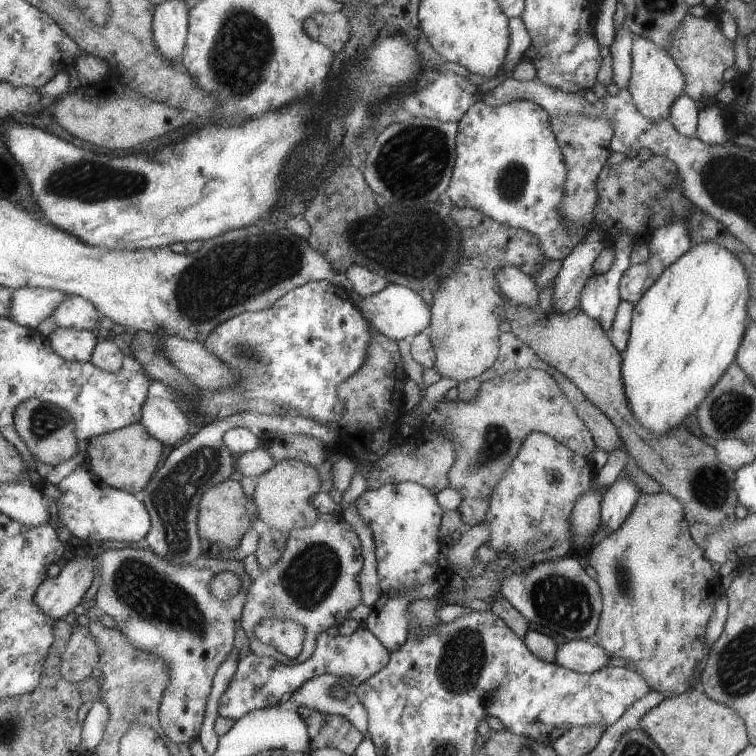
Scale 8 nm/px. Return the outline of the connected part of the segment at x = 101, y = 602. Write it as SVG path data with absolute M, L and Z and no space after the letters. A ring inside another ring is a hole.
M121 548L110 550L107 549L105 552L101 553L98 557L101 564L101 576L103 577L103 584L100 586L99 592L96 594L95 602L100 613L105 613L107 616L111 616L115 621L116 628L124 633L125 637L134 647L138 649L143 649L147 652L155 653L162 661L166 662L168 666L168 671L170 672L170 679L168 680L168 686L162 698L160 700L159 706L159 721L160 727L164 732L165 736L175 744L181 744L187 741L192 741L195 736L199 734L201 723L204 718L204 706L207 702L208 695L211 694L211 678L214 678L213 674L216 674L218 668L223 664L227 656L229 656L232 651L233 634L235 634L235 629L237 624L241 624L242 612L244 604L246 603L246 596L249 590L249 584L253 580L253 575L251 577L245 577L245 569L242 560L235 559L214 559L208 556L197 555L188 565L179 565L164 559L161 555L154 553L151 549L145 548ZM221 570L230 570L231 572L237 574L239 577L243 578L244 586L241 586L240 591L229 598L229 600L217 600L217 598L209 594L208 582L211 577L216 572L221 572Z

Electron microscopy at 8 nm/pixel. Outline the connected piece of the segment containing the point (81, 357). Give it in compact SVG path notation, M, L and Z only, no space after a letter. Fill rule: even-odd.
M56 327L49 339L57 354L65 360L79 362L89 362L99 342L97 331L65 327Z

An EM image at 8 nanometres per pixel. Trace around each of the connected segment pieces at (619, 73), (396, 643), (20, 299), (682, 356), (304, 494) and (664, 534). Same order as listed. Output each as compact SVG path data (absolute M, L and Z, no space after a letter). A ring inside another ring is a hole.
M619 26L614 34L611 46L608 47L612 58L612 82L619 89L626 89L631 78L632 56L630 51L633 39L633 34L629 30Z
M382 595L369 607L371 611L362 621L363 626L381 641L389 653L397 650L408 639L409 621L405 616L408 600L401 595Z
M21 287L14 291L9 319L35 329L70 296L57 289Z
M713 240L710 243L699 243L691 245L687 252L684 252L675 263L671 264L652 284L648 290L640 296L638 301L633 305L630 327L628 332L628 341L625 350L620 353L623 357L623 381L624 393L628 399L629 408L632 409L633 416L646 429L654 432L656 435L669 435L675 431L681 422L695 410L699 408L703 400L708 396L708 392L712 390L715 384L722 378L724 372L732 364L732 360L736 358L737 347L740 346L740 340L745 332L745 304L747 304L748 293L748 275L744 271L743 265L738 258L728 250L721 248L715 244Z
M293 458L280 459L263 474L256 477L253 500L260 510L261 527L269 527L285 533L312 525L317 510L311 506L311 496L319 492L319 478L315 467Z
M661 491L655 494L641 493L637 497L634 507L629 511L628 518L621 523L621 526L616 531L610 532L605 538L599 540L599 542L593 544L587 550L590 566L596 572L595 580L601 588L603 604L603 612L600 615L599 626L596 628L592 639L606 650L609 658L625 658L628 662L625 668L638 672L644 677L645 682L649 684L650 690L663 693L664 698L693 688L686 680L689 678L695 665L707 656L707 650L709 649L704 648L704 630L709 620L713 603L723 592L719 574L711 570L710 561L704 557L702 549L698 548L695 542L691 540L691 537L689 537L688 524L687 518L684 516L683 505L667 491Z

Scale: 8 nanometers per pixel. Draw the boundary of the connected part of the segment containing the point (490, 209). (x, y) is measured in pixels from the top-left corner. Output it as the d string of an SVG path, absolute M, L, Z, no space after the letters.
M479 99L456 122L456 157L444 194L453 205L470 208L491 217L499 224L525 229L538 238L544 258L565 259L580 242L588 228L564 225L560 204L565 192L567 168L563 152L552 132L551 117L545 109L531 101L513 99L508 103L491 106Z

